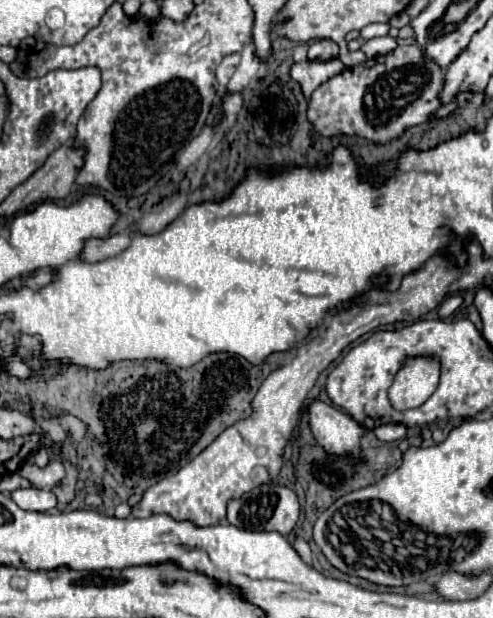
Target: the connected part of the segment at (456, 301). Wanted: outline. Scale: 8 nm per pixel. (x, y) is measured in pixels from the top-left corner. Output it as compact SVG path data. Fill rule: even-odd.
M451 294L447 296L445 300L440 304L438 309L438 315L440 318L444 319L451 316L455 310L458 310L462 305L463 299L459 294Z

